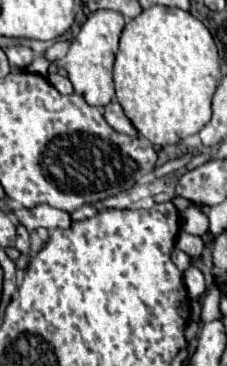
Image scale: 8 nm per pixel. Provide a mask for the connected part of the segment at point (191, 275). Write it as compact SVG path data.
M189 267L189 269L185 271L185 285L187 285L187 291L189 291L191 299L199 299L199 297L205 293L203 273L201 273L197 267Z

